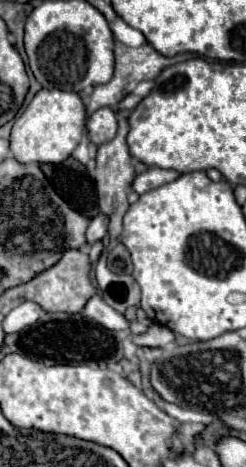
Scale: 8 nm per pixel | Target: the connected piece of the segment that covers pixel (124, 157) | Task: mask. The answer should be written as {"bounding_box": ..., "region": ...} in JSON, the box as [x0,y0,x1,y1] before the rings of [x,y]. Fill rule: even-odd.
{"bounding_box":[97,111,135,239],"region":[[[119,111],[121,119],[119,119],[119,131],[117,135],[99,145],[97,149],[97,197],[99,197],[99,211],[103,215],[109,215],[111,221],[109,221],[109,235],[113,239],[117,239],[121,235],[121,223],[123,223],[123,215],[125,211],[129,209],[129,201],[127,201],[127,195],[131,193],[131,183],[135,179],[135,169],[133,169],[133,157],[129,153],[129,147],[127,147],[127,133],[129,133],[129,123],[127,123],[127,115],[123,111]]]}

